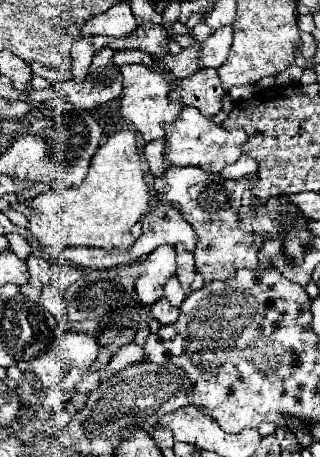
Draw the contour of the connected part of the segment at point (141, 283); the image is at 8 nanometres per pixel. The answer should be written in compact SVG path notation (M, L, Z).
M163 244L145 260L145 274L135 280L135 290L143 304L153 304L163 296L165 282L175 274L175 246Z

